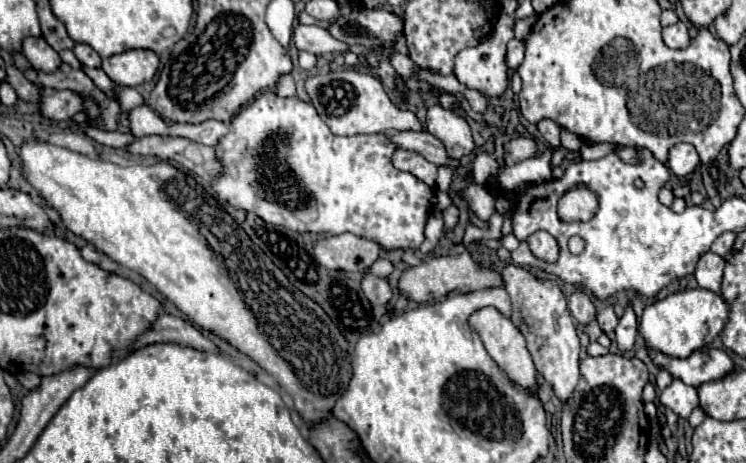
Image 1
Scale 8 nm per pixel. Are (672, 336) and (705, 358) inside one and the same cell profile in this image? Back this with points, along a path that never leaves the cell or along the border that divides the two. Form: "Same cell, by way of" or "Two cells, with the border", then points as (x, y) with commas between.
Two cells, with the border (648, 345), (670, 357), (677, 358), (689, 357), (694, 351), (708, 346)

